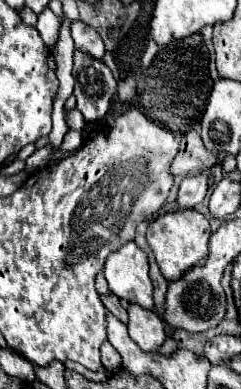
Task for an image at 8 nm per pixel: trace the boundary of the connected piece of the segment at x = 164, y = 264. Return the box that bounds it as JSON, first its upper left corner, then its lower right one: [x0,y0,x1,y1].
[146,210,212,282]

